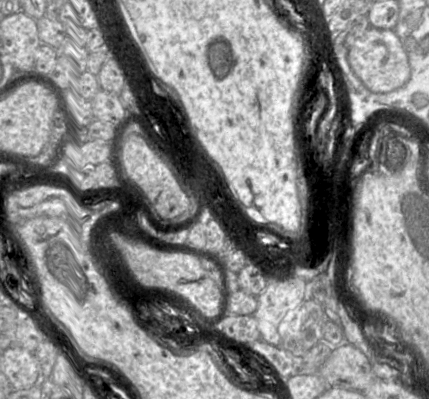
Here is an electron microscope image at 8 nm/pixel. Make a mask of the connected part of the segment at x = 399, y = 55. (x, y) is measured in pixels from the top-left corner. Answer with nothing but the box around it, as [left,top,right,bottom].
[348,27,410,93]

